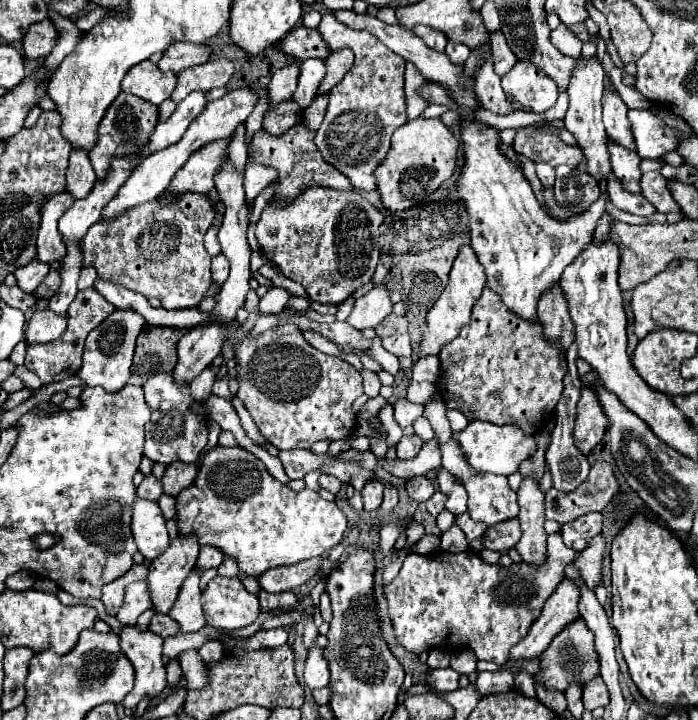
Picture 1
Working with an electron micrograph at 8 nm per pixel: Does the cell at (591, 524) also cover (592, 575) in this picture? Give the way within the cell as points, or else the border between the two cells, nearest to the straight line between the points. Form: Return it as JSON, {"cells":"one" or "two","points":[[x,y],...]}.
{"cells":"two","points":[[578,553],[582,552],[585,548],[588,548],[588,545],[591,543],[591,540],[594,540],[595,536],[598,536],[600,533],[602,533]]}

